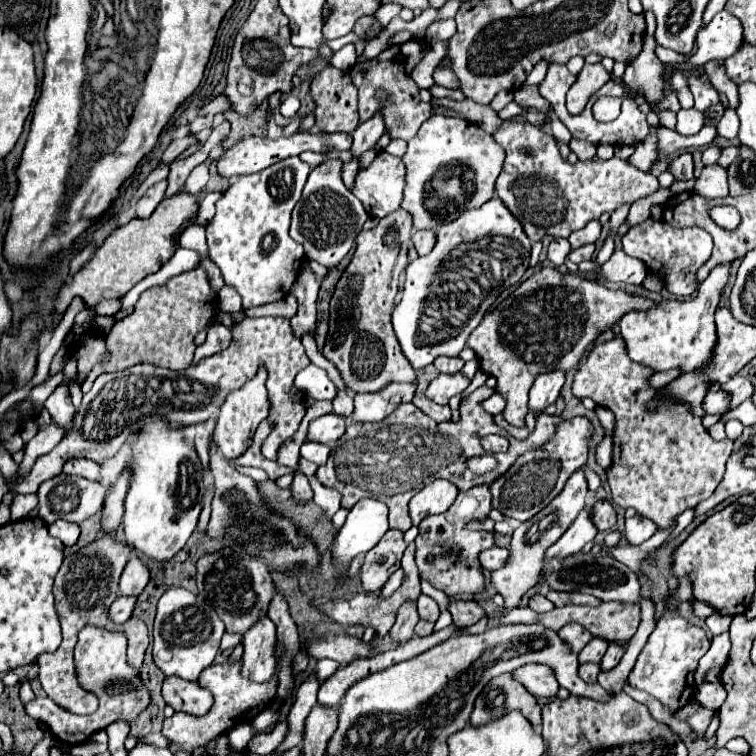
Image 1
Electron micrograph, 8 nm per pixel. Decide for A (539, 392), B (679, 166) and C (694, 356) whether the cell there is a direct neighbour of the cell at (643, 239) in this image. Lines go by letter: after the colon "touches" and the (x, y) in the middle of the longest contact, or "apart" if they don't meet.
A: apart
B: apart
C: touches (689, 297)

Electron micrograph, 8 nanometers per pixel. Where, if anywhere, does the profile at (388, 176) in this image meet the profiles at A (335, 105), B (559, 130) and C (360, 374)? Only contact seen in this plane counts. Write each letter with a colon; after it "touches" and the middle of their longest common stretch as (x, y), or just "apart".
A: apart
B: apart
C: touches (390, 212)

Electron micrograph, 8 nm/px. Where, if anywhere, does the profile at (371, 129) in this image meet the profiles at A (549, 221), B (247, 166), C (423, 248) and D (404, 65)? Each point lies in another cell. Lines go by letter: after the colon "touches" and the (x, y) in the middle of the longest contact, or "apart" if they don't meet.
A: apart
B: touches (352, 141)
C: apart
D: touches (373, 115)

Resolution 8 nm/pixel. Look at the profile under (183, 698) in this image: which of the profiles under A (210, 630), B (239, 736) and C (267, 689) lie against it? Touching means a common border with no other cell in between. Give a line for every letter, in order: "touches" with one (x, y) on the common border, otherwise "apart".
A: touches (181, 677)
B: apart
C: touches (208, 710)

